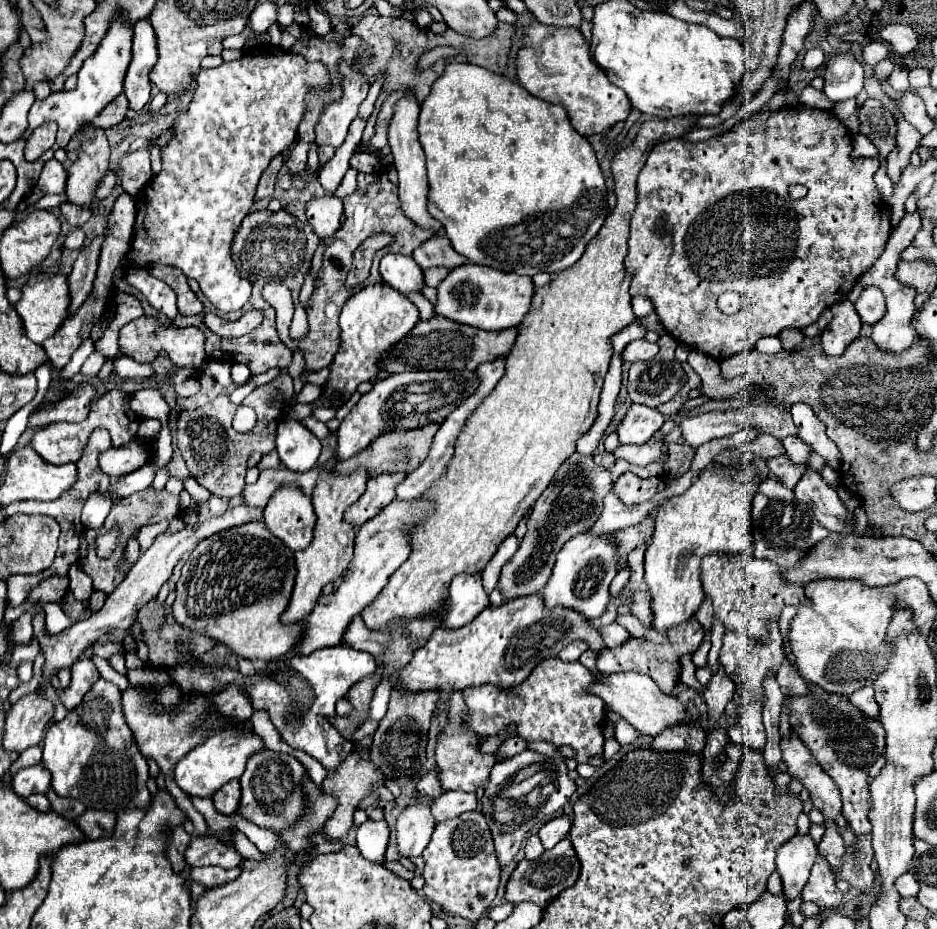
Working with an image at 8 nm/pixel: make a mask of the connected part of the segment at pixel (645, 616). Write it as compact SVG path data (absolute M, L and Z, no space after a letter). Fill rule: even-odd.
M640 590L634 594L634 604L632 604L632 614L636 614L644 624L652 624L652 614L650 614L650 594L646 590Z

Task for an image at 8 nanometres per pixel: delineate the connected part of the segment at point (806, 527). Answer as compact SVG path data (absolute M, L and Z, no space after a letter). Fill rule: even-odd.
M764 480L762 484L758 484L752 502L752 544L756 558L770 560L780 568L788 568L798 564L804 554L826 536L828 530L814 522L808 506L802 506L794 498L794 492L790 488L786 488L778 480Z

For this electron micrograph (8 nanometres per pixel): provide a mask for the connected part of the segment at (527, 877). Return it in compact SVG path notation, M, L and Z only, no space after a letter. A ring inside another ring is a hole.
M568 838L560 840L552 850L546 850L538 864L536 860L522 860L516 870L512 872L508 886L506 886L506 900L512 904L520 904L520 902L534 902L542 908L546 908L554 896L558 896L562 890L570 888L570 884L574 884L578 880L580 874L580 864L578 864L578 856L576 850L572 846L572 842Z

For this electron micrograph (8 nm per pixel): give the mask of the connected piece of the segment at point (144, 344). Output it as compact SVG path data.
M140 316L136 320L132 320L130 324L126 324L124 328L120 328L120 350L126 352L128 356L132 356L136 362L150 362L156 358L156 354L160 350L164 350L174 366L182 366L182 368L204 368L206 366L206 354L204 354L204 344L206 344L206 336L200 328L196 326L188 326L188 328L158 328L154 318L146 318Z

